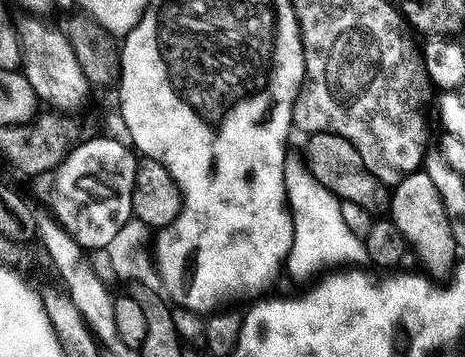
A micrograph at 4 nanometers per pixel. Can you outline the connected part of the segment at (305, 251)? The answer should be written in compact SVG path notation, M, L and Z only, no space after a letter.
M305 170L300 172L300 185L285 184L283 199L292 219L292 242L285 256L284 267L289 276L300 279L300 265L302 261L310 261L321 271L329 267L344 267L347 261L361 256L362 249L358 244L358 237L348 230L344 217L335 209L333 198L328 191L321 188L314 178Z

